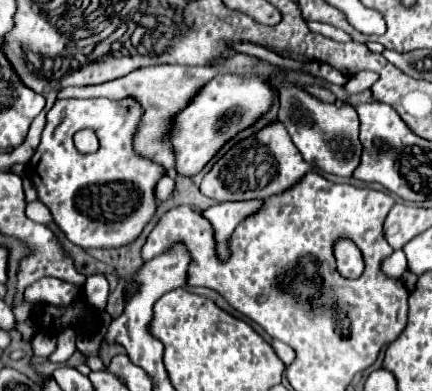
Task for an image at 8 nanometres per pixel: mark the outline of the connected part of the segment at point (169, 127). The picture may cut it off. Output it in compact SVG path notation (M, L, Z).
M233 57L225 59L215 67L173 67L173 65L157 65L157 67L143 67L137 69L121 79L101 83L101 85L89 85L89 87L67 87L59 91L59 99L65 97L109 97L109 99L123 99L123 97L133 97L145 107L145 115L141 121L141 131L137 131L137 139L133 141L137 147L137 153L147 155L151 159L157 159L157 163L163 163L169 169L169 177L175 177L175 165L177 165L177 155L171 149L171 139L175 133L175 117L181 109L185 109L193 97L209 83L209 79L215 79L217 75L265 75L273 77L273 69L263 67L267 65L265 61L257 57Z

